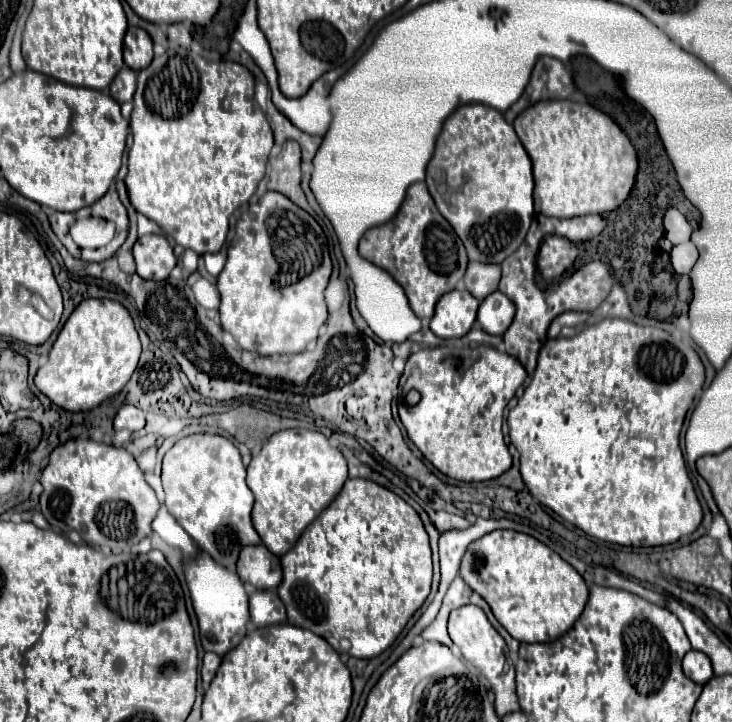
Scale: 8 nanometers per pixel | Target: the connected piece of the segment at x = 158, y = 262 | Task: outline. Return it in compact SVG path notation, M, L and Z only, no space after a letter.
M140 236L132 252L136 262L136 274L144 280L166 280L176 266L176 256L164 236Z

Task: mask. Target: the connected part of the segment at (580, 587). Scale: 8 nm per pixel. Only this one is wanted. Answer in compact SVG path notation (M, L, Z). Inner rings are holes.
M494 530L474 540L462 558L460 576L474 592L478 592L490 604L496 620L518 642L532 644L532 642L556 640L574 626L588 600L588 586L584 578L568 562L564 562L554 550L550 550L536 538L514 530Z

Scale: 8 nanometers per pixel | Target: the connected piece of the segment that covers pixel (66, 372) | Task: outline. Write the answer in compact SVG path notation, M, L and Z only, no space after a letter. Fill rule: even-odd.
M88 298L72 312L58 334L48 362L38 368L36 388L68 412L86 412L116 396L138 366L140 340L128 310L114 300Z

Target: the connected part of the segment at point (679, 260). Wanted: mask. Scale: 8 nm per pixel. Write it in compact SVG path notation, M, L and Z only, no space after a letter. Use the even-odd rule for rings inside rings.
M684 242L684 244L676 244L670 250L670 262L676 274L688 274L692 270L692 266L698 260L698 250L692 242Z

